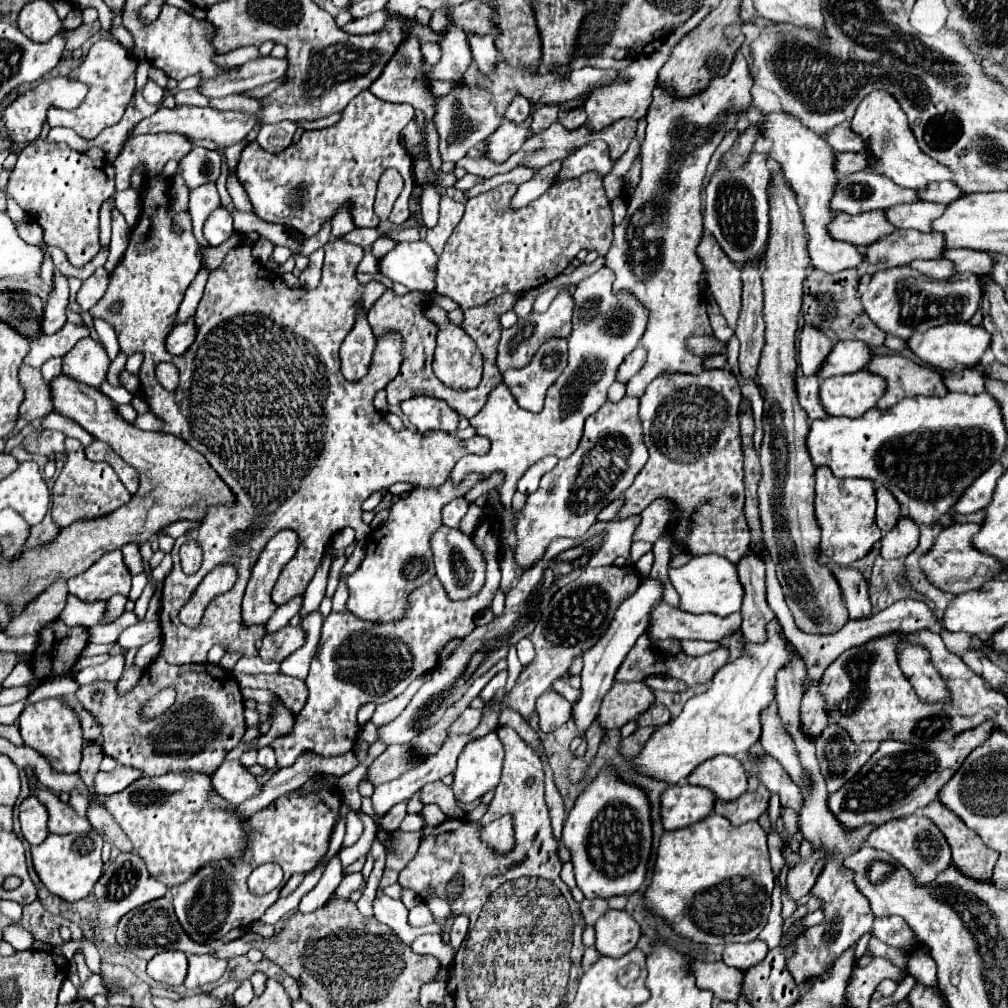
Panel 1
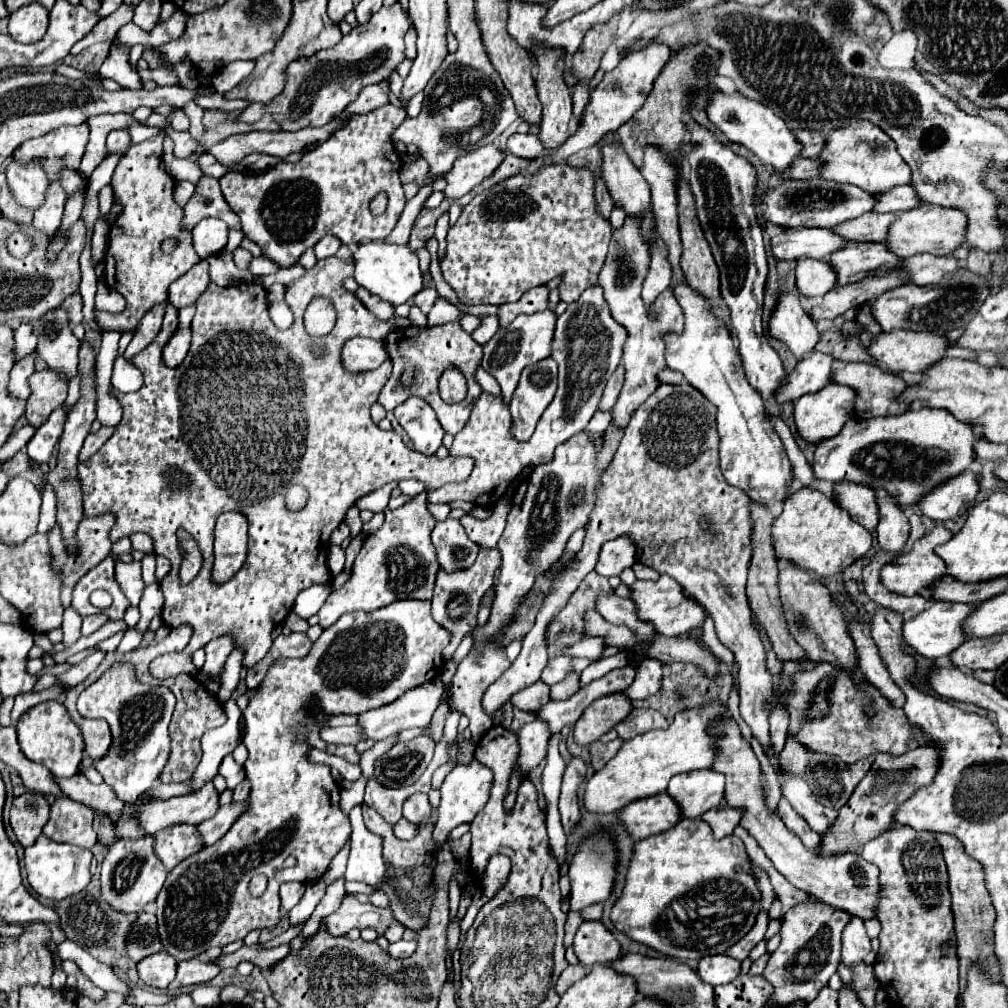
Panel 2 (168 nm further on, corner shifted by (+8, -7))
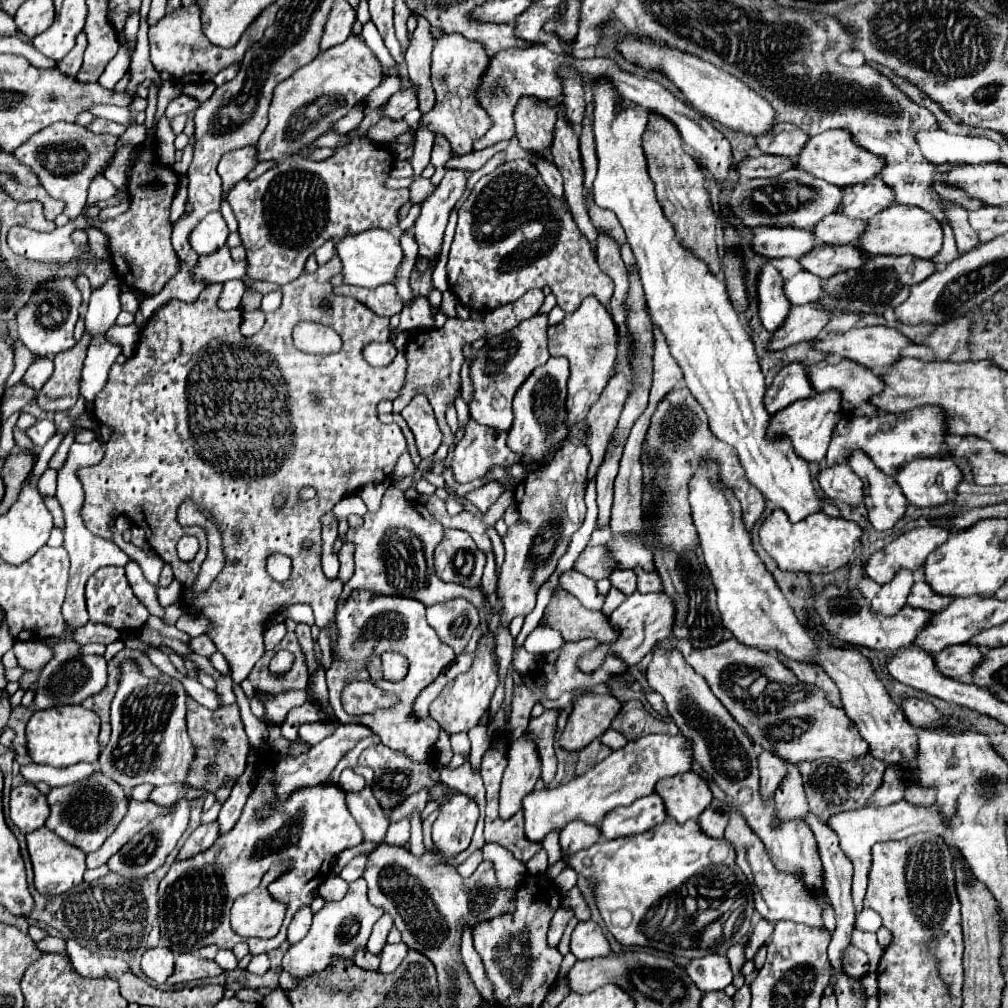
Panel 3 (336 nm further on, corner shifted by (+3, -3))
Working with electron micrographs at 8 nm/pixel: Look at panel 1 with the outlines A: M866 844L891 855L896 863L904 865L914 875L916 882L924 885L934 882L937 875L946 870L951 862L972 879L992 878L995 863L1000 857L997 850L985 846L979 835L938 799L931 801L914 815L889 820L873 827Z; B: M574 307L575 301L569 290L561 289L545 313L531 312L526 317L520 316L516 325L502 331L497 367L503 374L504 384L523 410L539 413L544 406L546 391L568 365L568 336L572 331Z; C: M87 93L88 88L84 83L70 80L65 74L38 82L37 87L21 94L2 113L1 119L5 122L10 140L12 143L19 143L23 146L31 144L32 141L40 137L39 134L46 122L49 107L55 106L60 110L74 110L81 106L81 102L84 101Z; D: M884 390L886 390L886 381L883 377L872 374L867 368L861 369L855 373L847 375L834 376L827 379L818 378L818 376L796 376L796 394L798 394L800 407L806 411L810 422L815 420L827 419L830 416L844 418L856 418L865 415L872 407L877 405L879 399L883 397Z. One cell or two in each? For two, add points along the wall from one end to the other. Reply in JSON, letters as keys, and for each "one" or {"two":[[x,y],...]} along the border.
{"A":{"two":[[919,813],[926,816],[940,830],[949,845],[952,861]]},"B":{"two":[[567,338],[547,338],[527,364],[508,368],[502,372]]},"C":"one","D":{"two":[[820,380],[818,387],[819,401],[829,416]]}}

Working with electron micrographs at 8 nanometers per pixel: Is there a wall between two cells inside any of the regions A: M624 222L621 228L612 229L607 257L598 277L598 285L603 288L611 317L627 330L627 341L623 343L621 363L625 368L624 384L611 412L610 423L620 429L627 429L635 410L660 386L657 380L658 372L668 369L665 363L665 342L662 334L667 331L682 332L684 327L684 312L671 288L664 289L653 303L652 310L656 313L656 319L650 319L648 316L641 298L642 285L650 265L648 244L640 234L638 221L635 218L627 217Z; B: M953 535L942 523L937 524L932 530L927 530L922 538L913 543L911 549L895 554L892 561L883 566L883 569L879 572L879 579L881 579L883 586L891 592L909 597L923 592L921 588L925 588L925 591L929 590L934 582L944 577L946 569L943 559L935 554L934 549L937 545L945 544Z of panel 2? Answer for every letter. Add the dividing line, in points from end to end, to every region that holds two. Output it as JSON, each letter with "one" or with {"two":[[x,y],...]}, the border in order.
{"A":"one","B":"one"}

